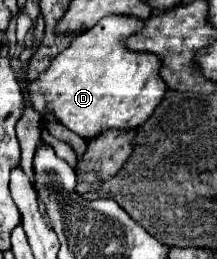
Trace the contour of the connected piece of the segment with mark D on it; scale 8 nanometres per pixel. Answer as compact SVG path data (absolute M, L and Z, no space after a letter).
M108 16L102 18L94 28L84 30L62 54L58 54L52 60L52 66L38 76L36 82L30 82L30 100L34 108L44 116L46 110L54 110L58 122L68 126L72 132L94 138L104 130L118 128L118 130L130 130L142 126L156 110L156 106L164 100L166 92L164 82L156 78L156 70L160 70L160 62L152 58L152 54L132 54L132 50L124 50L124 38L130 38L130 34L136 34L144 26L144 20L128 16Z

